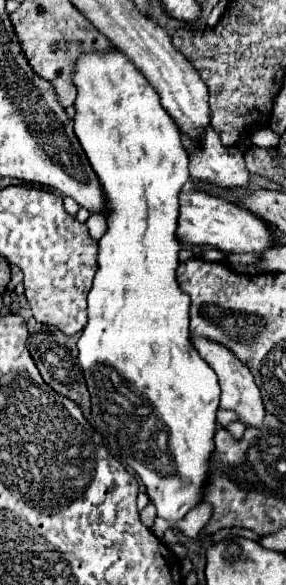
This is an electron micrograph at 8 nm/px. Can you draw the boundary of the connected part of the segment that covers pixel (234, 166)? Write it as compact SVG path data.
M208 128L202 148L192 148L186 136L182 136L182 144L190 154L190 178L194 182L208 182L224 190L250 184L244 154L238 148L224 146L212 128Z

